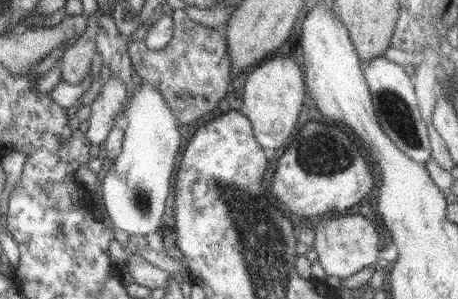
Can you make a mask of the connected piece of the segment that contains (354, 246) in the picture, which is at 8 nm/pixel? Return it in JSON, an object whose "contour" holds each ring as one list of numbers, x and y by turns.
{"contour":[[344,214,340,217,321,219,312,227,314,243,312,249,316,252,316,262,328,276,346,278,359,270,374,264,378,256,378,235,369,218,360,214]]}

